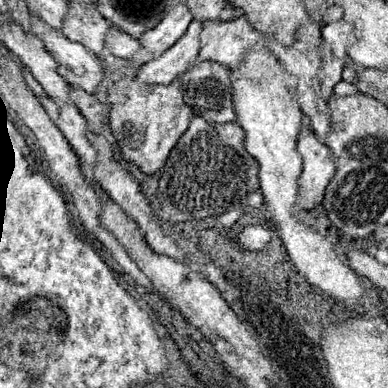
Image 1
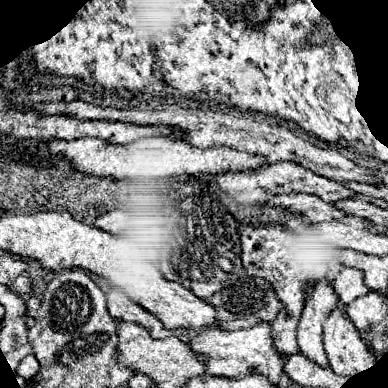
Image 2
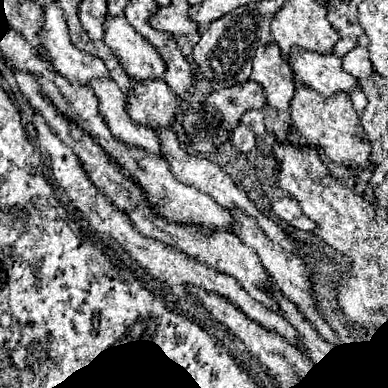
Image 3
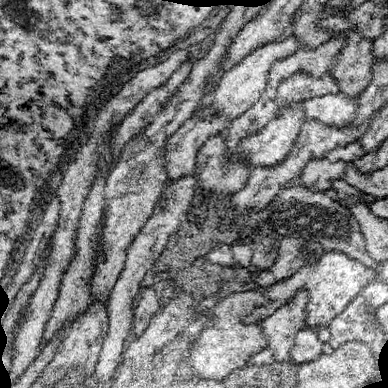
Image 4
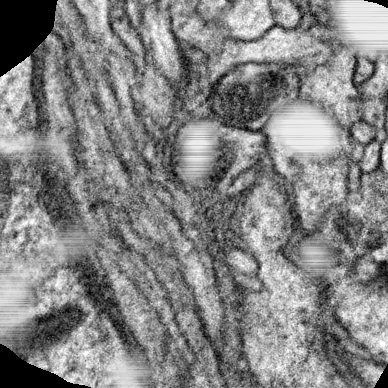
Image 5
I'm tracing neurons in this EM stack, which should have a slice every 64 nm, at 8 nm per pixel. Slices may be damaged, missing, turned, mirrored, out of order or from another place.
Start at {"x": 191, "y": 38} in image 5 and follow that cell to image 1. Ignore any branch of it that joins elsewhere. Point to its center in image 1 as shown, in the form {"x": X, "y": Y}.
{"x": 119, "y": 45}

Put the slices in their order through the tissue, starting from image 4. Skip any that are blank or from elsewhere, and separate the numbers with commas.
4, 3, 5, 2, 1

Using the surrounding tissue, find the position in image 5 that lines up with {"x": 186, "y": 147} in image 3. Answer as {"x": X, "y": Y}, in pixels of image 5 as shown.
{"x": 176, "y": 167}

